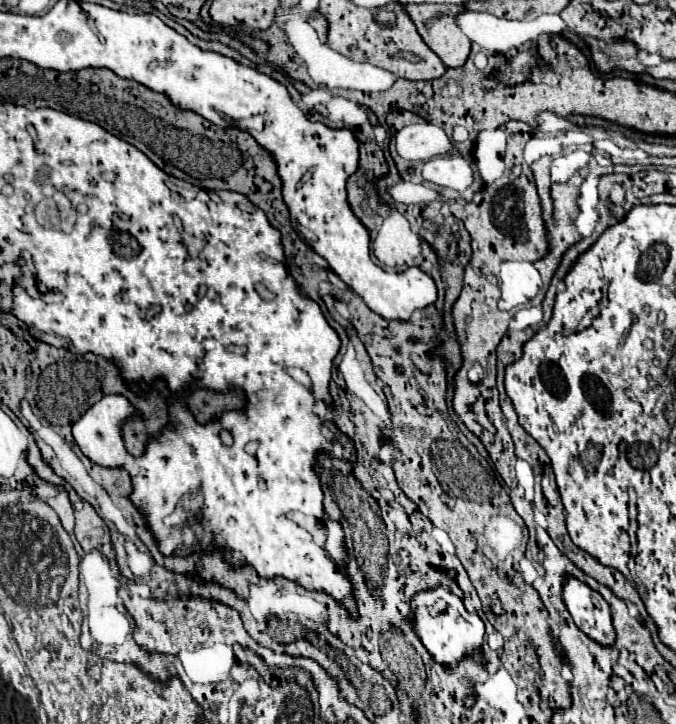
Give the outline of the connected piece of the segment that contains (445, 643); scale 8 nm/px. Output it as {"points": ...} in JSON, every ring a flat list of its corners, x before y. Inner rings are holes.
{"points":[[437,587,433,591,423,591,417,593,411,599,413,605,413,623,415,623,415,631,419,635,419,639,423,641,423,645,427,647,427,651,441,663,447,665,455,665,463,655,471,653,475,647,481,647,483,643,483,633,485,633,485,625,479,619,477,613,467,613,467,609,463,607,463,601,459,597,455,597,449,589]]}

